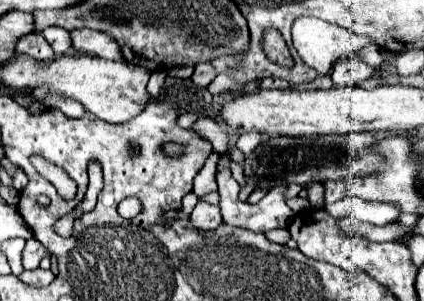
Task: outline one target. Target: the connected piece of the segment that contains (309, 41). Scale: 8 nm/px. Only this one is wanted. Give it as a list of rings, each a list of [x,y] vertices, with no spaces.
[[[299,17],[293,23],[293,45],[299,57],[319,75],[329,73],[339,57],[351,55],[357,47],[367,47],[373,39],[365,39],[315,17]]]

